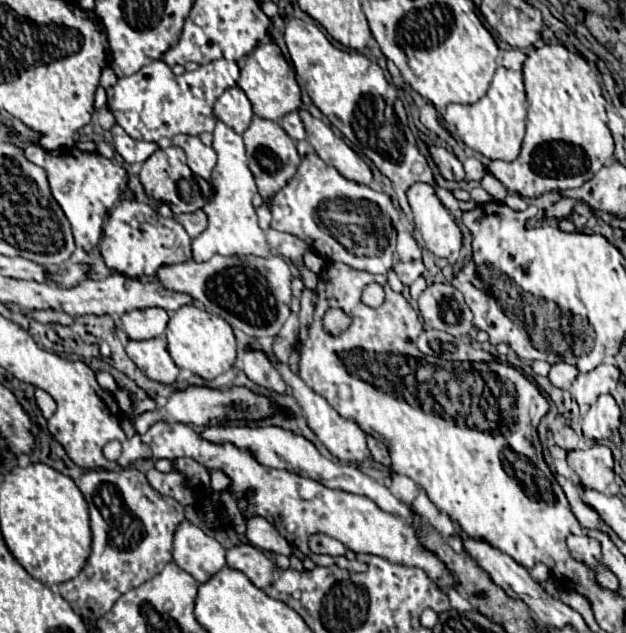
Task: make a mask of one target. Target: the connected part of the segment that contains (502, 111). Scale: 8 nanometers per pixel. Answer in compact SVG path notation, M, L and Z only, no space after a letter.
M519 48L500 51L497 72L491 80L487 94L479 102L469 104L469 106L463 106L463 104L447 106L444 116L447 128L457 132L457 136L471 150L481 152L489 160L507 162L507 160L515 160L515 156L519 156L519 148L521 148L523 132L525 132L525 118L527 118L527 100L525 100L525 88L523 88L525 60L527 60L527 54Z

